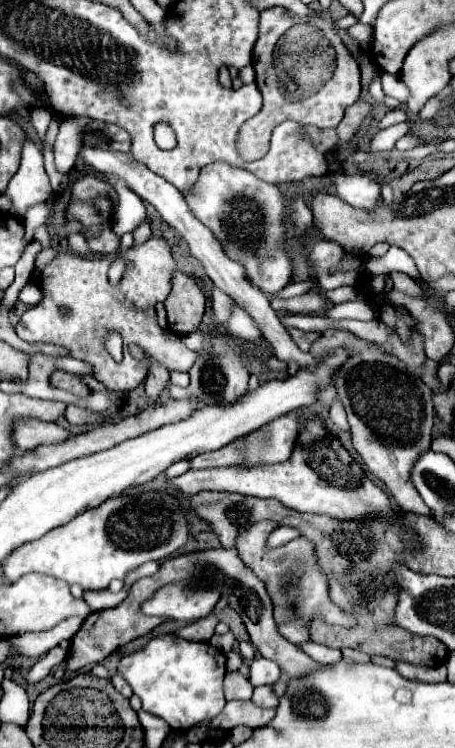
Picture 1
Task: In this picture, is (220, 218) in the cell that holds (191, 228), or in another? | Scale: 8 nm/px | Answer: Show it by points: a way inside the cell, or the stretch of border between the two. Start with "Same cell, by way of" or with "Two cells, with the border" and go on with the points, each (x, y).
Two cells, with the border (185, 196), (185, 201), (189, 204), (189, 209), (191, 209), (193, 215), (214, 233), (214, 236), (221, 242), (225, 253), (230, 257)

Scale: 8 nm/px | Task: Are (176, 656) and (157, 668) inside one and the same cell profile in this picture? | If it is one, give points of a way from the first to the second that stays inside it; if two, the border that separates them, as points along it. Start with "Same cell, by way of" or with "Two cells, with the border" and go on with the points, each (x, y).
Same cell, by way of (164, 656)

